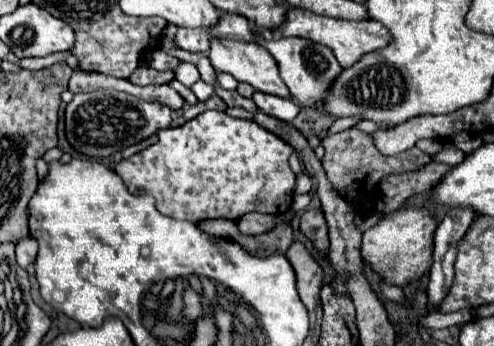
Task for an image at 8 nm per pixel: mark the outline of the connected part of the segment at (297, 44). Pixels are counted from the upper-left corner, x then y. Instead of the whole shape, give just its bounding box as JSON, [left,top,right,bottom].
[265,38,341,108]

